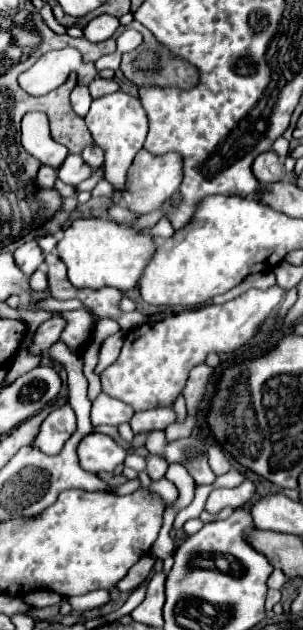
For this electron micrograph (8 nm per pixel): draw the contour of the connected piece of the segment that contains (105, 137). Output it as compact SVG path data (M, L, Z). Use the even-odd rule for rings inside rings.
M113 92L109 96L97 98L91 102L91 108L85 116L85 124L97 142L97 146L105 152L105 180L111 182L117 190L125 186L125 174L135 158L135 154L143 148L147 136L147 114L137 98L125 92Z

